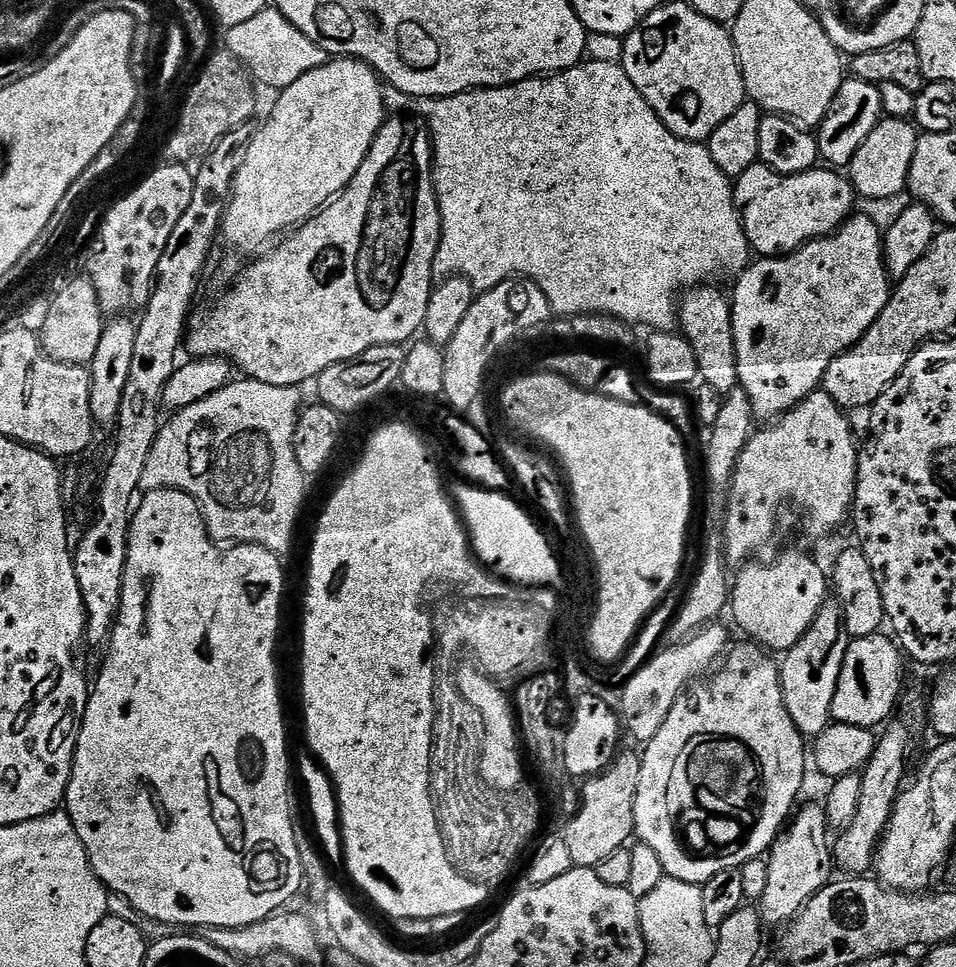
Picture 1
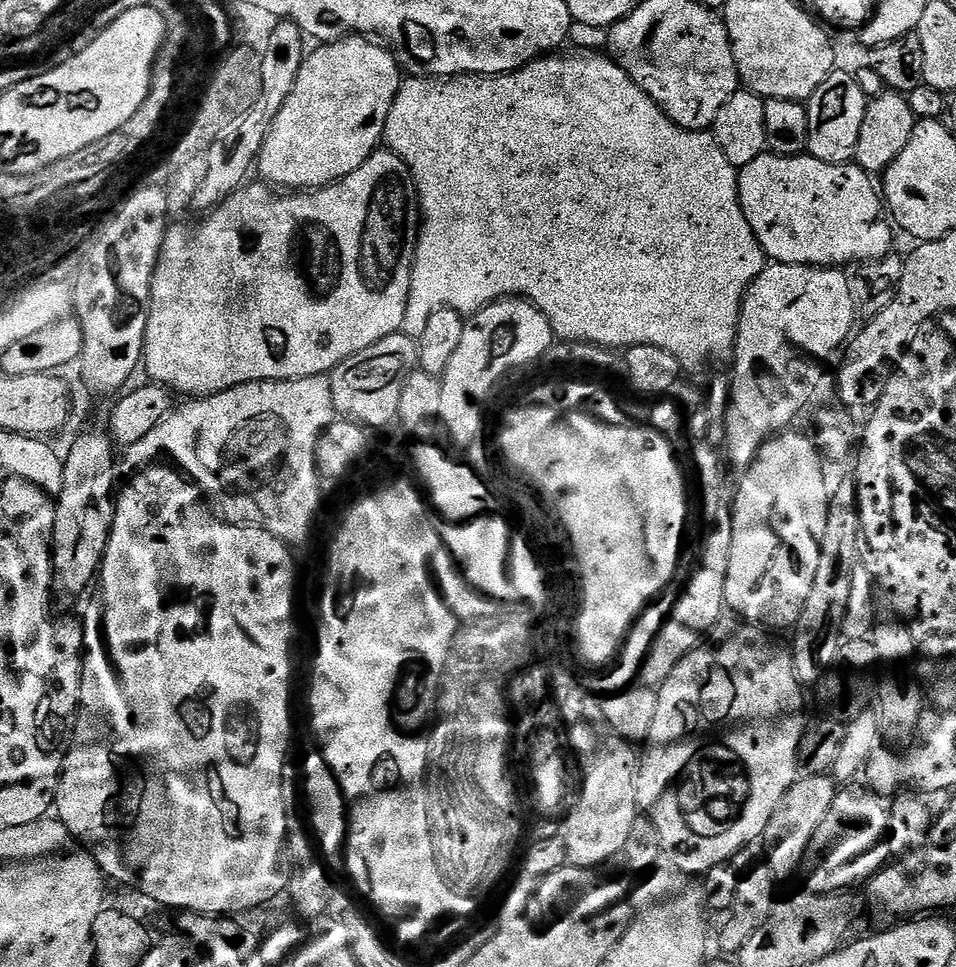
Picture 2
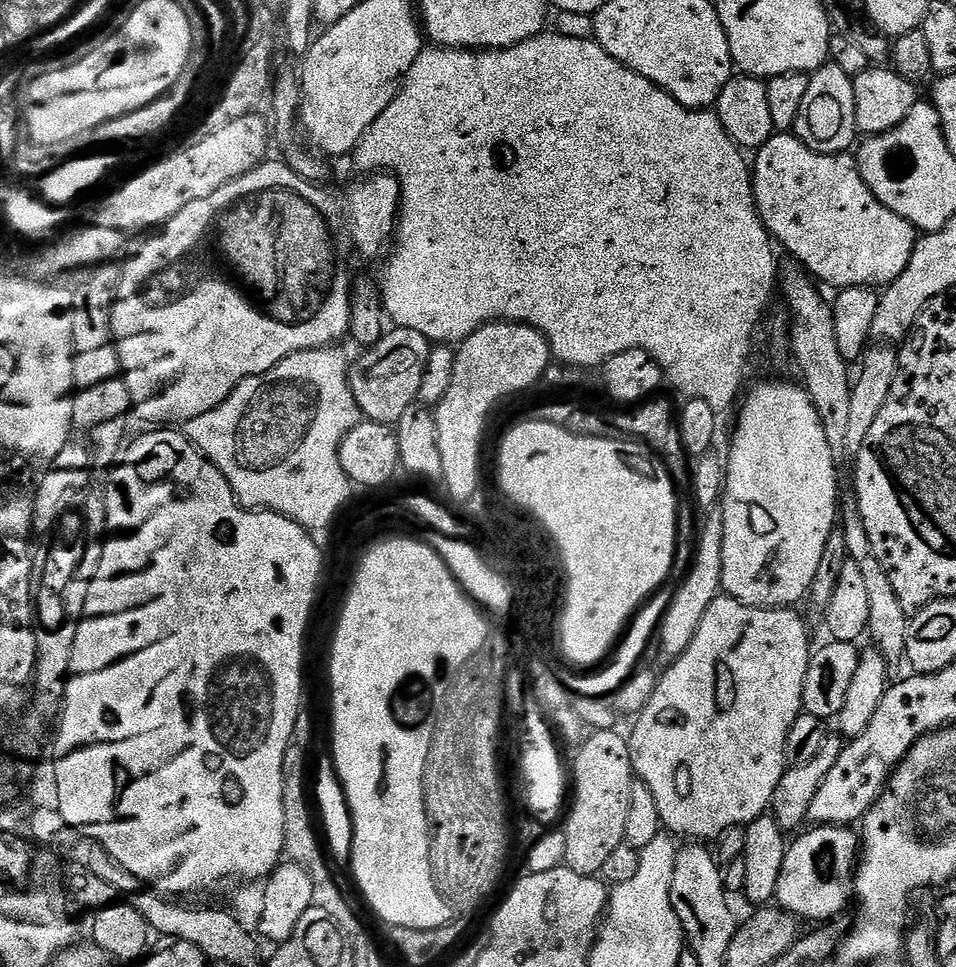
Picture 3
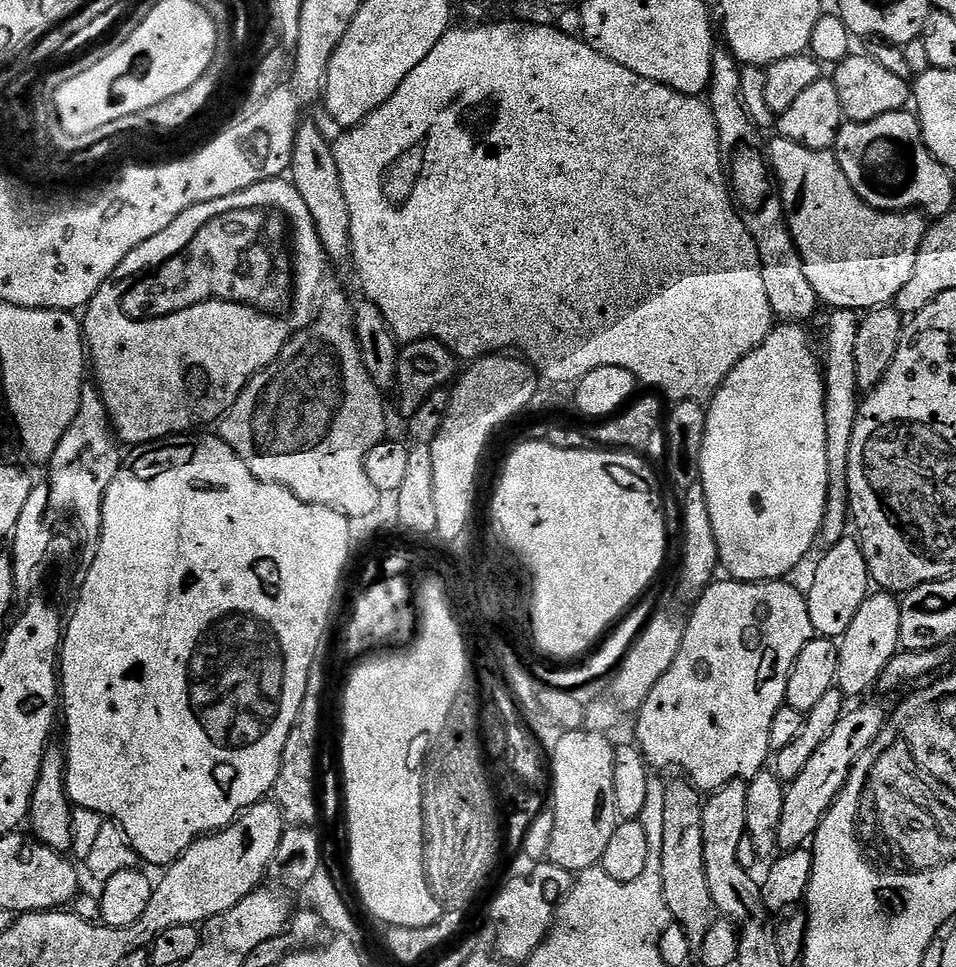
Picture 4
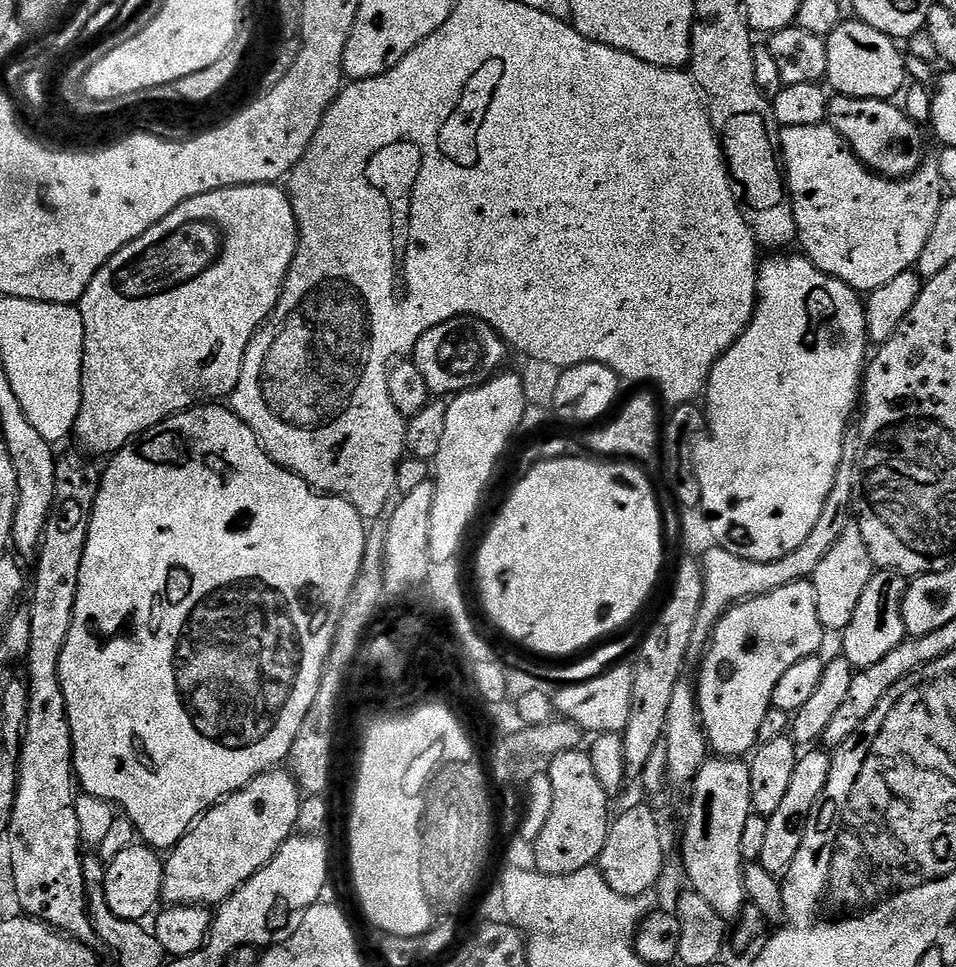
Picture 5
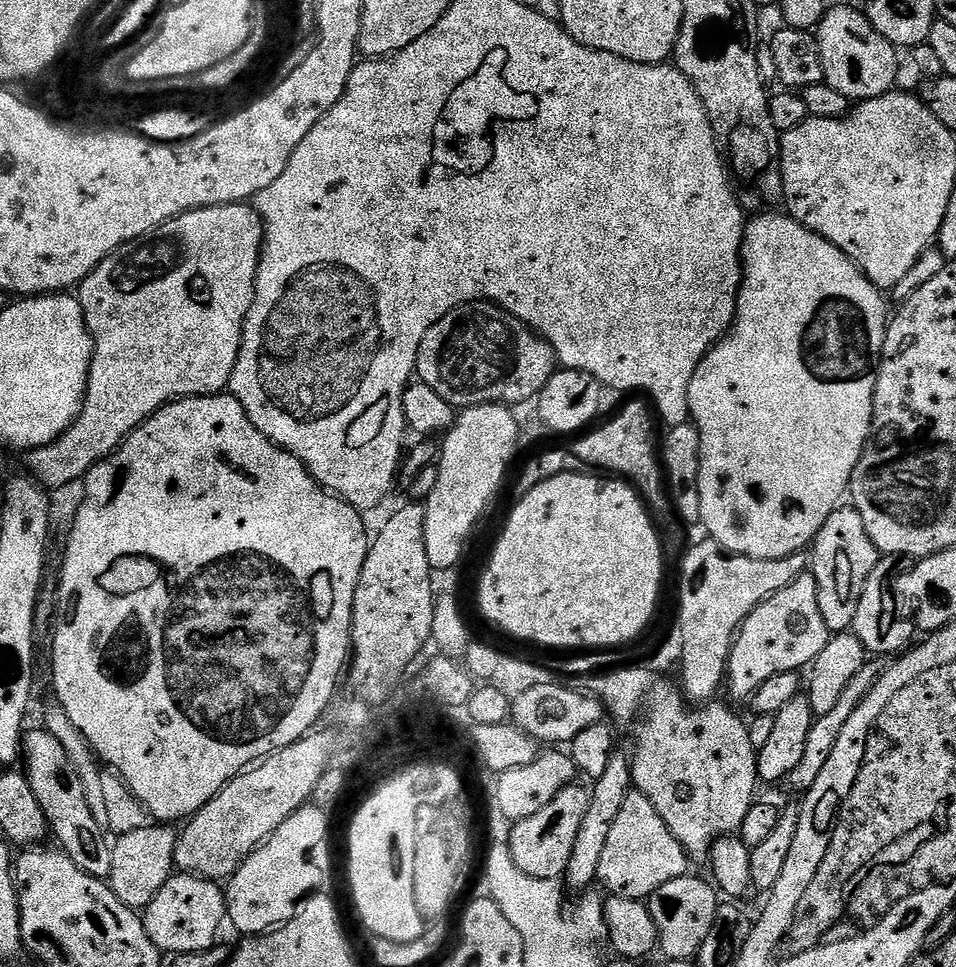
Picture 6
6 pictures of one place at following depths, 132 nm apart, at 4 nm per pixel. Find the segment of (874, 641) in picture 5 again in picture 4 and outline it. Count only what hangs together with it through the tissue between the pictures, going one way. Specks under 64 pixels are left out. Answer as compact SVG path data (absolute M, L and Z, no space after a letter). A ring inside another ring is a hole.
M873 591L862 602L854 622L839 637L838 674L836 682L845 697L860 696L867 688L877 687L882 670L890 663L900 647L900 600L891 592Z

